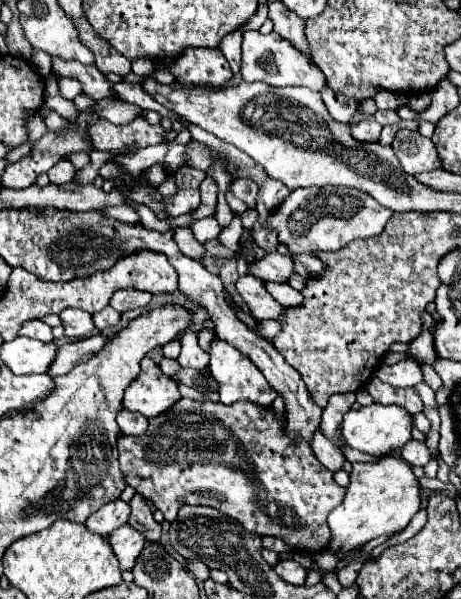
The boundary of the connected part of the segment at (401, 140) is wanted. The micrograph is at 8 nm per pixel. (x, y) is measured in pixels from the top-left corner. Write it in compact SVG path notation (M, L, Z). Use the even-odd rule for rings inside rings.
M401 129L393 141L393 149L403 165L403 171L409 175L419 175L443 167L433 141L425 139L419 131Z

